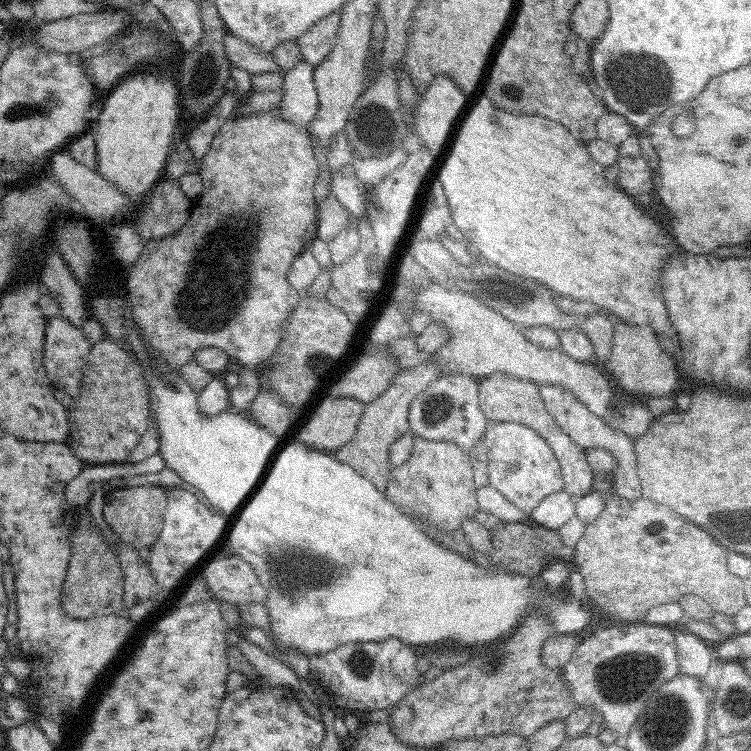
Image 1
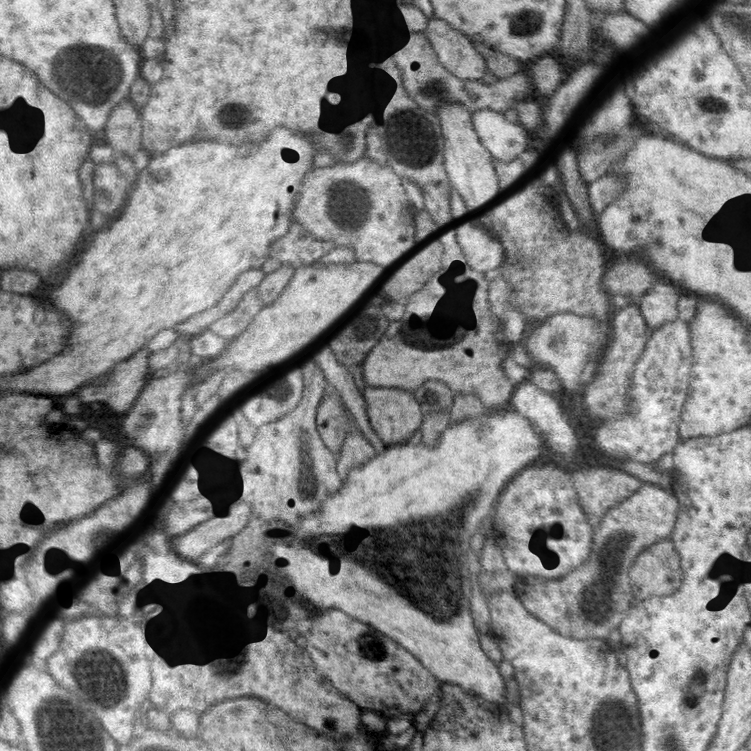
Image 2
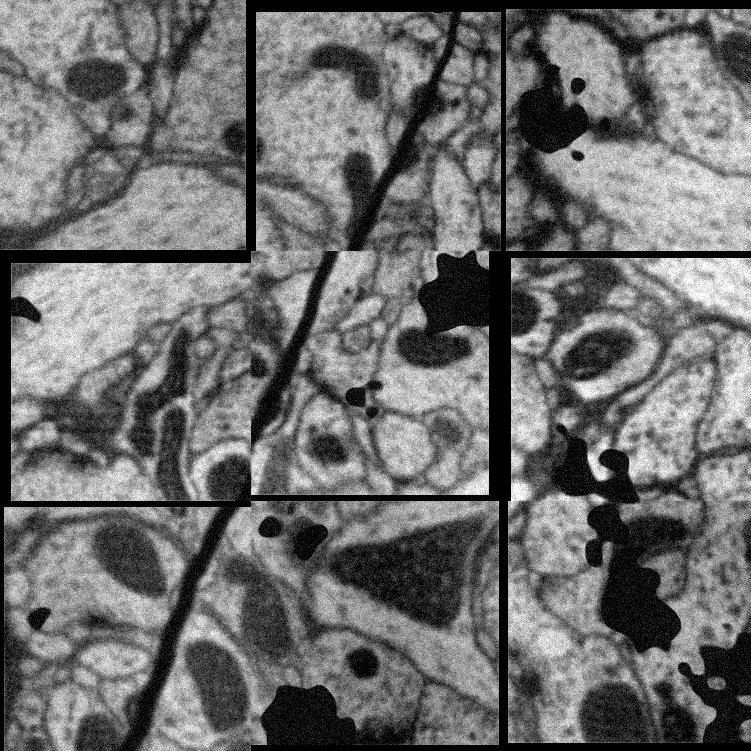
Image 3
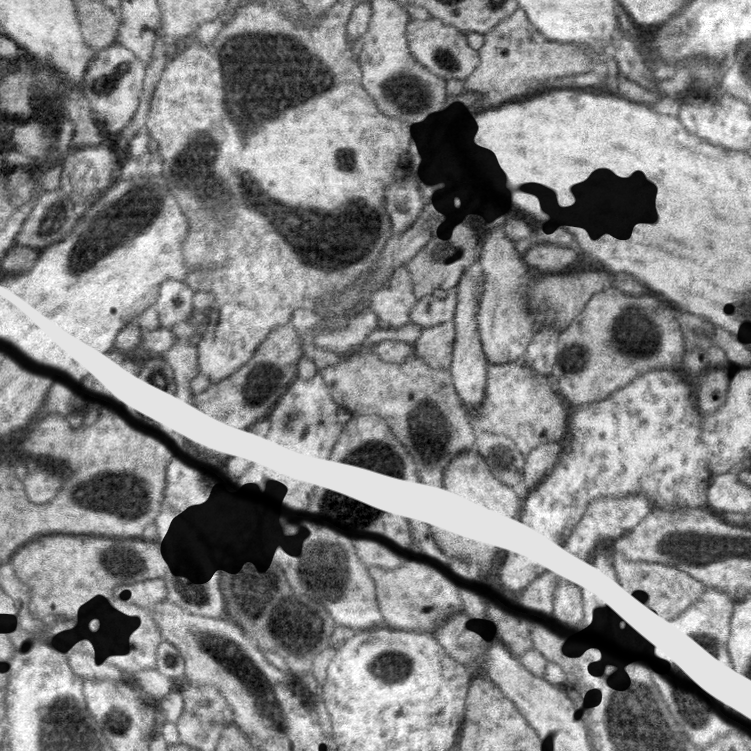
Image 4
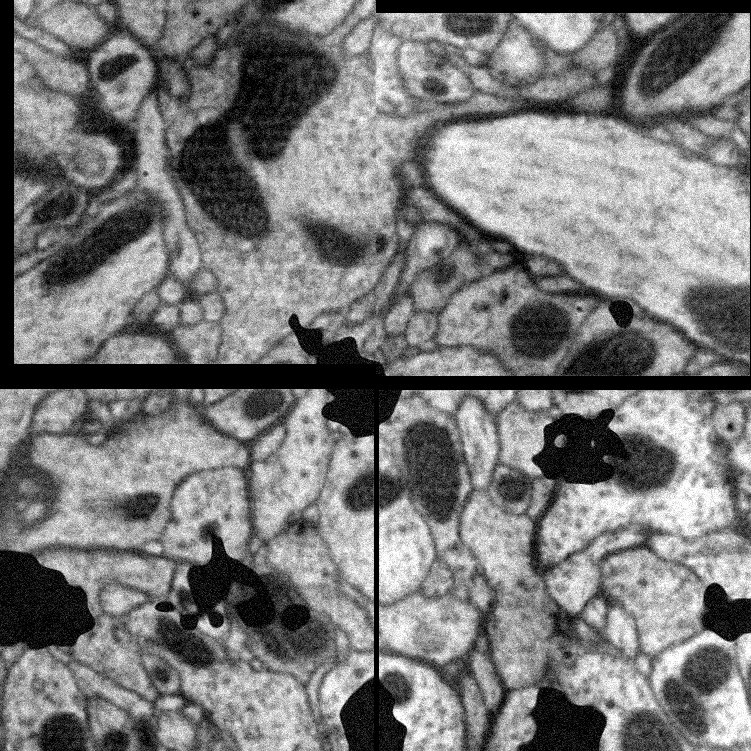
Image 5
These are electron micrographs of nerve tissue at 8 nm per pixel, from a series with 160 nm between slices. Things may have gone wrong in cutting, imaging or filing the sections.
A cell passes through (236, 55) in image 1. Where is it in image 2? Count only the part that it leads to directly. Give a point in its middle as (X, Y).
(425, 78)

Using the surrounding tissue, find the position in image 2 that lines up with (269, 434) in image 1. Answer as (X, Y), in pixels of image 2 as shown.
(463, 401)

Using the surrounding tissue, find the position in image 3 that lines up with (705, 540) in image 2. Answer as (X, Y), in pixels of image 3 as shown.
(714, 534)

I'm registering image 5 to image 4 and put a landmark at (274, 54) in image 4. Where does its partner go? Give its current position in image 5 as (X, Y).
(285, 45)

